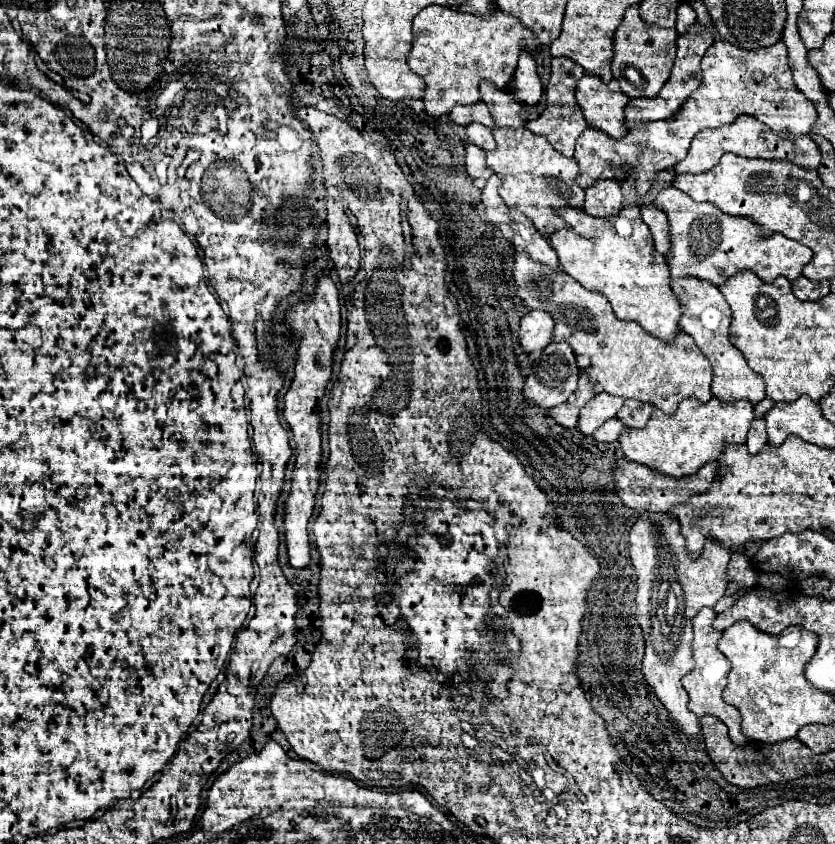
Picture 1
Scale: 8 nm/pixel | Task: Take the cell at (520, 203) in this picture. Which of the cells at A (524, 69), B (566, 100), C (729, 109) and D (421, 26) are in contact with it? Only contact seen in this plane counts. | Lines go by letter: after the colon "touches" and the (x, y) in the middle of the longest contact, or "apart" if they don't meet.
A: touches (517, 99)
B: touches (547, 139)
C: touches (578, 173)
D: touches (491, 83)

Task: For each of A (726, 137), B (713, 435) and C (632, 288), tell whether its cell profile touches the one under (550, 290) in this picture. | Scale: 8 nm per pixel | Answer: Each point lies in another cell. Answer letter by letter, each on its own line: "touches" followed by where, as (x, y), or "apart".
A: apart
B: touches (682, 401)
C: touches (613, 310)

